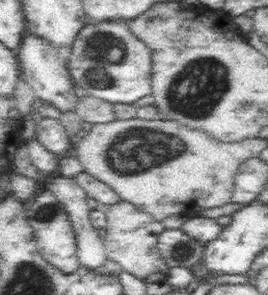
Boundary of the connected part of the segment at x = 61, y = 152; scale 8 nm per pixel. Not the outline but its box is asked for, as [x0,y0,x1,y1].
[36,118,73,160]

